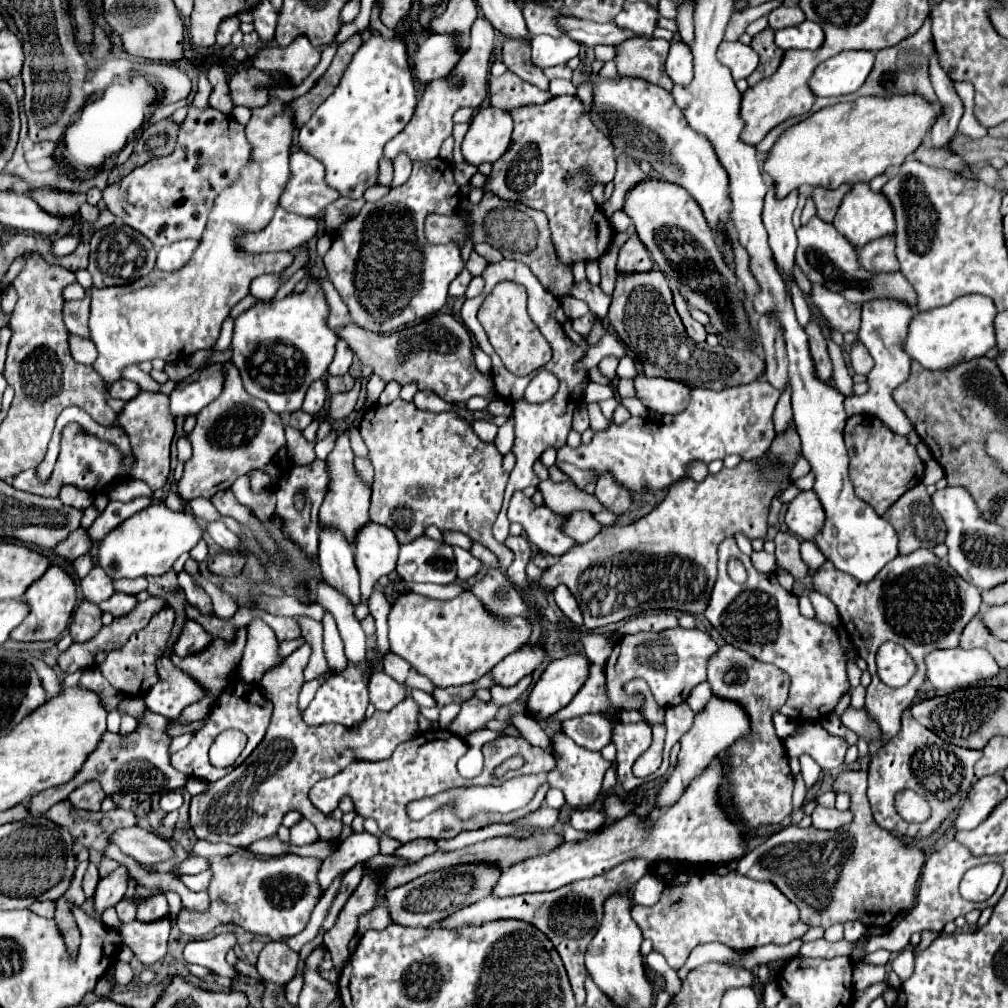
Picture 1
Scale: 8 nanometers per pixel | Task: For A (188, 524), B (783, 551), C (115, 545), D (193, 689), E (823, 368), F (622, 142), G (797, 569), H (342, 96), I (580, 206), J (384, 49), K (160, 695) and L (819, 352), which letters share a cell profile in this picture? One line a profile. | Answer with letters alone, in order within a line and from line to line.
A C
B G
D K
E L
F
H J
I

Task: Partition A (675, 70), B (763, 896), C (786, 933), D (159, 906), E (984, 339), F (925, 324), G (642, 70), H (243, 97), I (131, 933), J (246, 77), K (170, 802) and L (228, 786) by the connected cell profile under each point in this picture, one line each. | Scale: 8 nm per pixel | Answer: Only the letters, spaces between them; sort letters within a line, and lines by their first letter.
A
B C
D
E F
G
H J
I
K
L

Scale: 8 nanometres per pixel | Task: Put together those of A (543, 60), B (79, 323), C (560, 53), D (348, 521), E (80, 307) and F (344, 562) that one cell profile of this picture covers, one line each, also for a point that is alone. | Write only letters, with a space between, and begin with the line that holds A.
A C
B E
D
F

